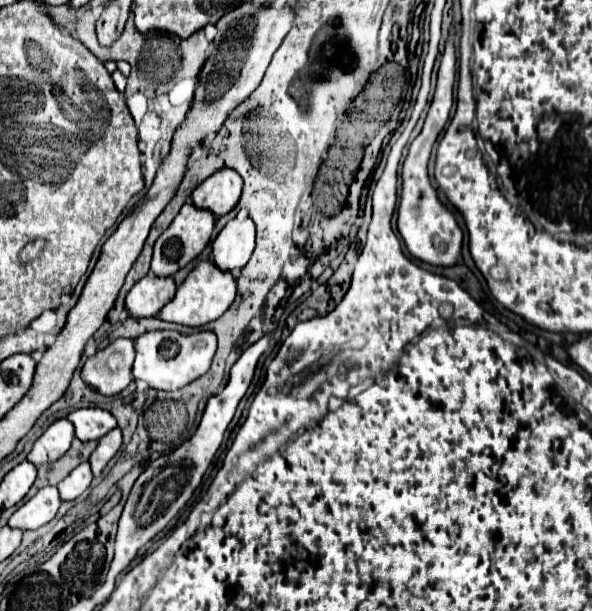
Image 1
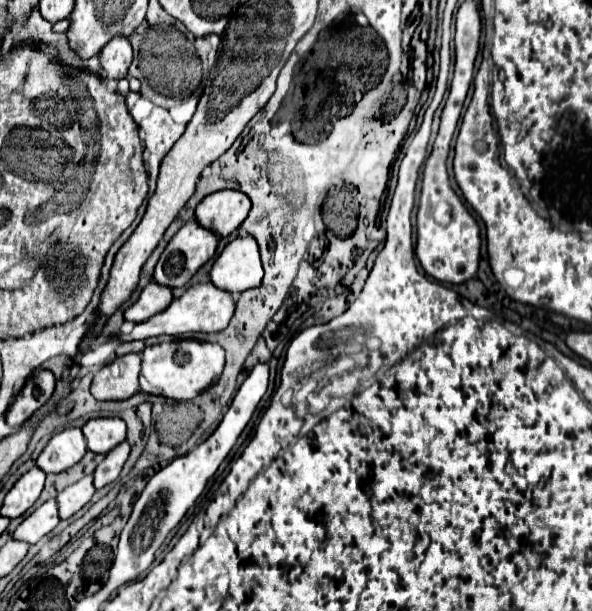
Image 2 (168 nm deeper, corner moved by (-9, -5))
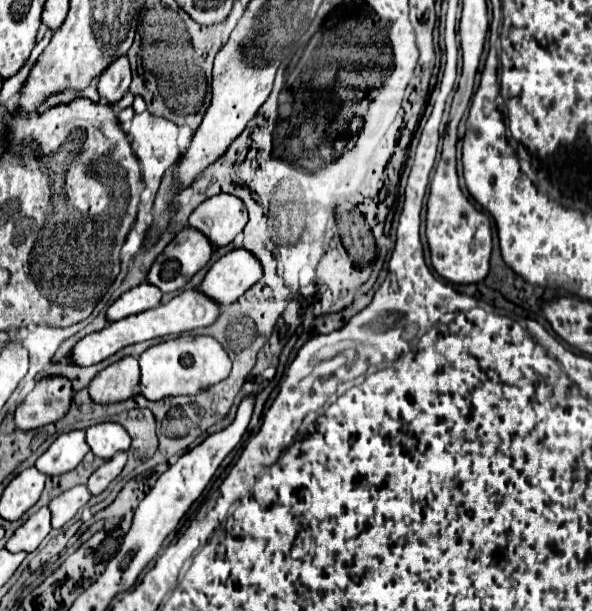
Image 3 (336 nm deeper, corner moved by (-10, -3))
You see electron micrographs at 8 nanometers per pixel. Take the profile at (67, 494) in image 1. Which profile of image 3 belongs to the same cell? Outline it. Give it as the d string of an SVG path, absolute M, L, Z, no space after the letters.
M74 486L72 490L62 492L50 502L52 512L52 528L62 528L68 520L76 516L76 512L90 500L90 492L86 486Z

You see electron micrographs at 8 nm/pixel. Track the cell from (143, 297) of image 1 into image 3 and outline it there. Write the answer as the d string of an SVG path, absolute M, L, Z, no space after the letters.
M140 284L128 292L124 292L108 310L106 310L106 320L116 322L120 318L126 318L130 314L144 312L148 308L154 308L160 304L162 292L152 286L152 284Z

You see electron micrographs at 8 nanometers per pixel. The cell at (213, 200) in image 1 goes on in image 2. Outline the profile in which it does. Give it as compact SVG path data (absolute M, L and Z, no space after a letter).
M219 190L205 196L195 210L197 222L219 236L229 236L241 226L251 210L251 200L239 190Z

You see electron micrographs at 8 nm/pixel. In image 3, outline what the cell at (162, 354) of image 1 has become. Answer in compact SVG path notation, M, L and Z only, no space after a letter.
M178 336L148 348L140 356L140 390L148 400L162 400L166 396L198 394L230 374L232 362L218 340L212 336Z

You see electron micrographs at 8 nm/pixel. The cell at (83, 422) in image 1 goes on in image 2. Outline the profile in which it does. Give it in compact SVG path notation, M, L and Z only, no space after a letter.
M91 418L83 426L91 452L107 454L125 440L125 422L121 418Z

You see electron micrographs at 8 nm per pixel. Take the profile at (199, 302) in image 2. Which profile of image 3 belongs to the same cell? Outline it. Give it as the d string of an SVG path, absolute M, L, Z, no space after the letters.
M184 290L178 296L174 296L168 304L160 304L152 310L146 310L146 312L140 312L140 314L132 314L128 318L116 320L116 322L108 324L104 330L84 336L82 340L78 340L74 344L68 358L76 366L92 366L92 364L98 364L98 362L106 360L108 356L116 354L124 346L144 342L144 340L152 340L152 338L162 338L162 336L178 336L182 332L194 330L194 328L210 326L210 324L216 322L218 312L220 312L218 304L212 302L208 296L200 294L200 290Z

